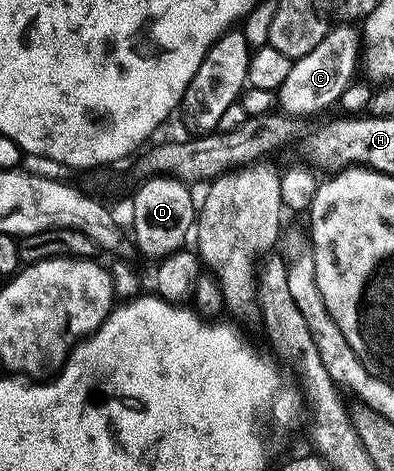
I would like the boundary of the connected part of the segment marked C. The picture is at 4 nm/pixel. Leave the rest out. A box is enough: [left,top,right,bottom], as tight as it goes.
[276,23,360,118]

